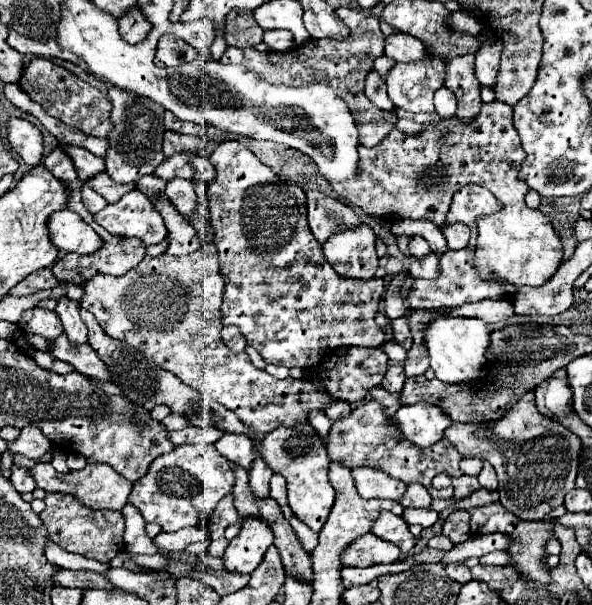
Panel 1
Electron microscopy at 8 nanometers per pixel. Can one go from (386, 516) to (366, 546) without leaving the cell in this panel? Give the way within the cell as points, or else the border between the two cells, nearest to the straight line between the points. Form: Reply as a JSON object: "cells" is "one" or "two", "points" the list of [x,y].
{"cells":"two","points":[[371,532],[374,536],[395,543],[401,549],[404,556]]}

